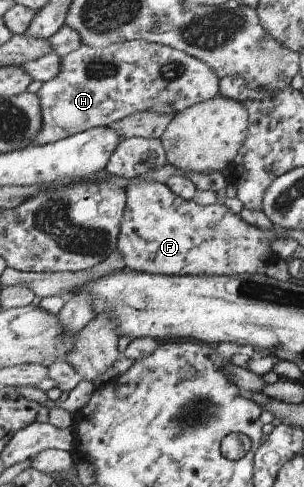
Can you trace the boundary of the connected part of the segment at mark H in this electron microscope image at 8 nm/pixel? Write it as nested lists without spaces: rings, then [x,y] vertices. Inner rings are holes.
[[[129,40],[106,48],[94,48],[84,44],[81,49],[62,59],[59,75],[43,84],[36,93],[42,100],[44,117],[43,129],[34,139],[34,144],[40,146],[67,139],[99,126],[111,127],[122,119],[147,110],[178,114],[220,95],[221,77],[205,62],[172,47],[145,40]]]

